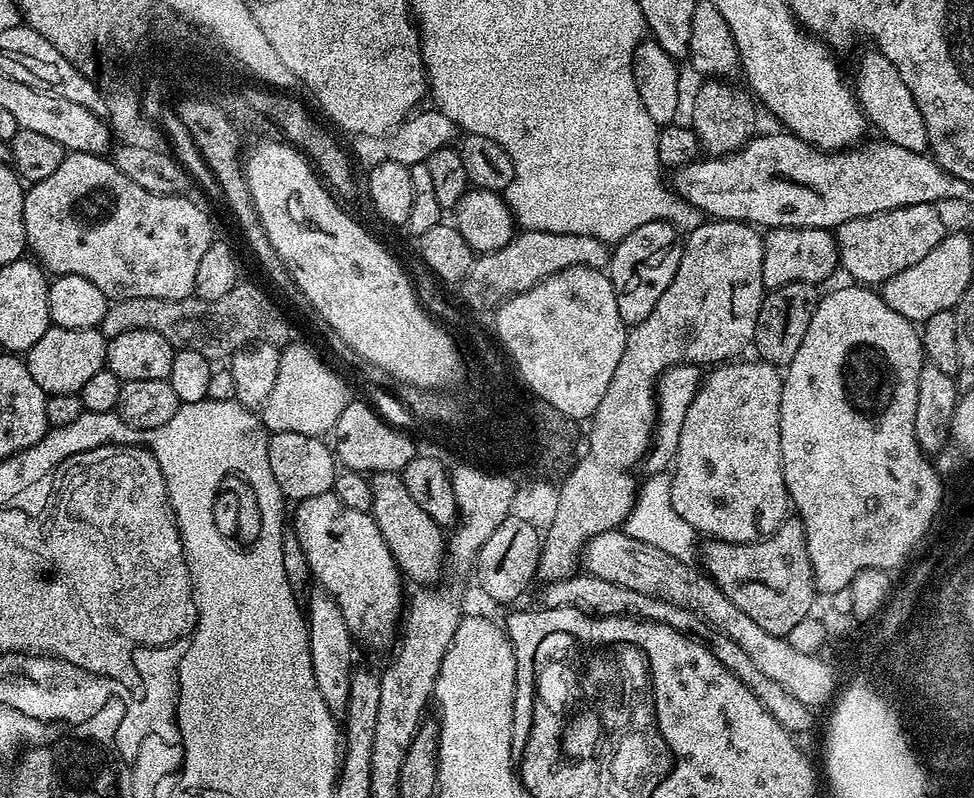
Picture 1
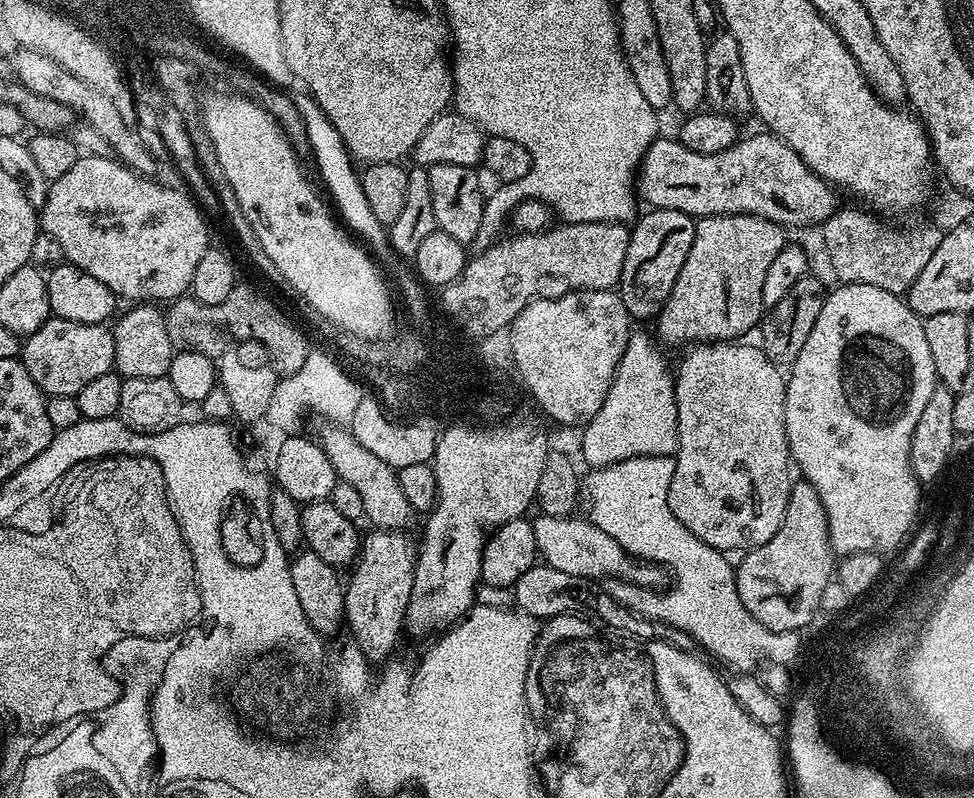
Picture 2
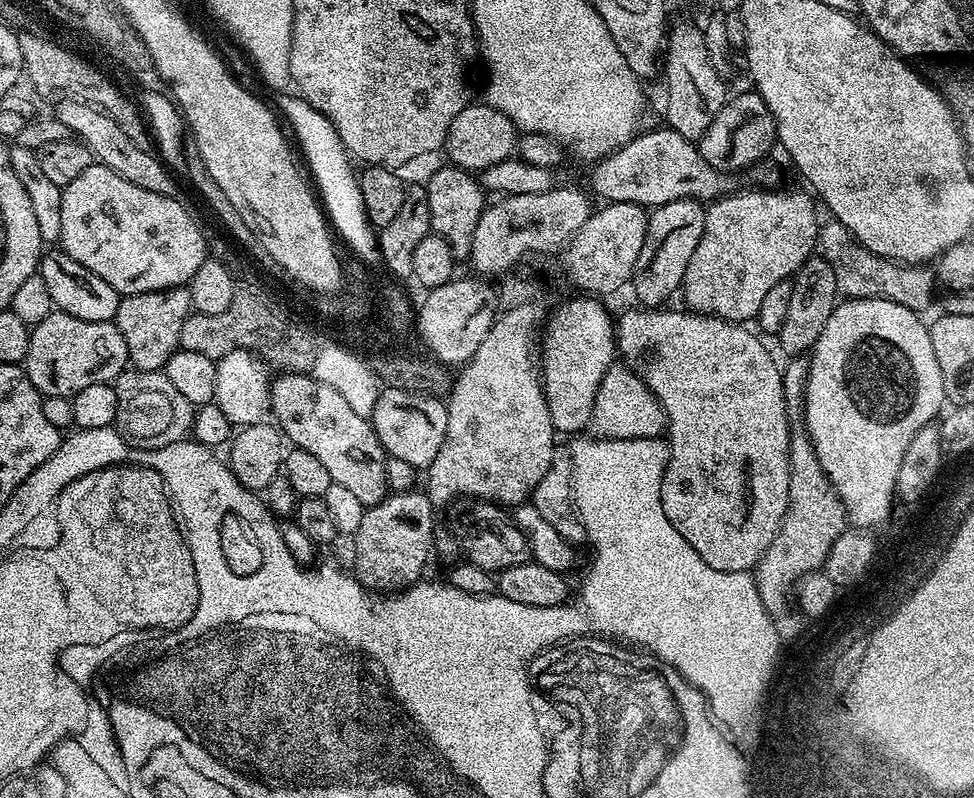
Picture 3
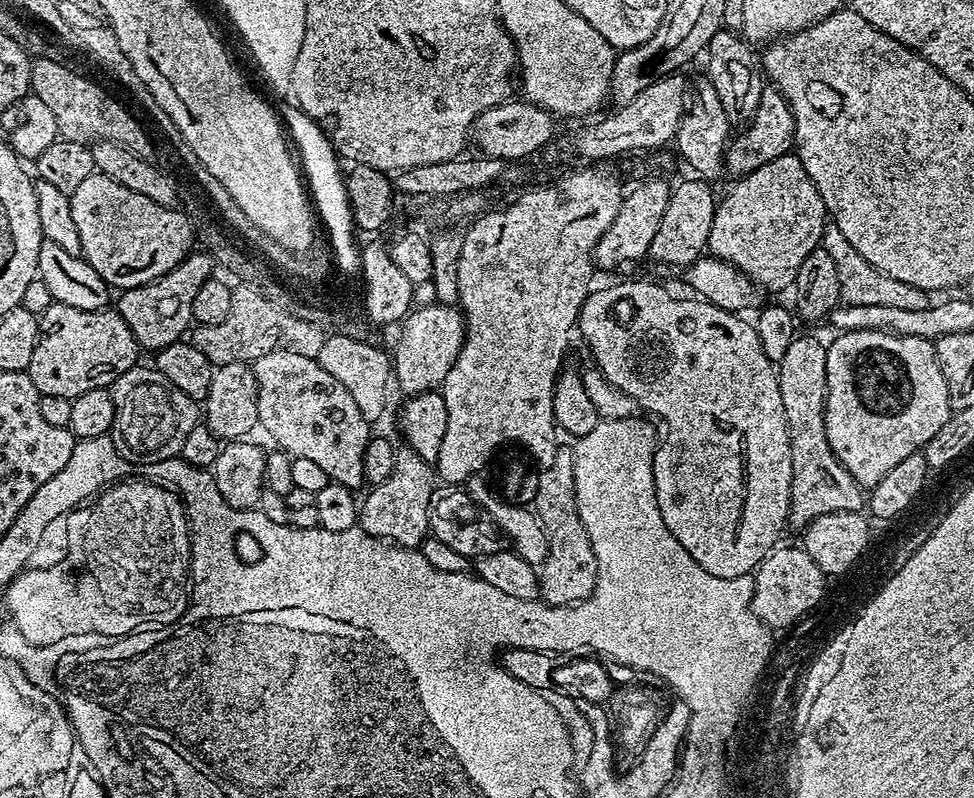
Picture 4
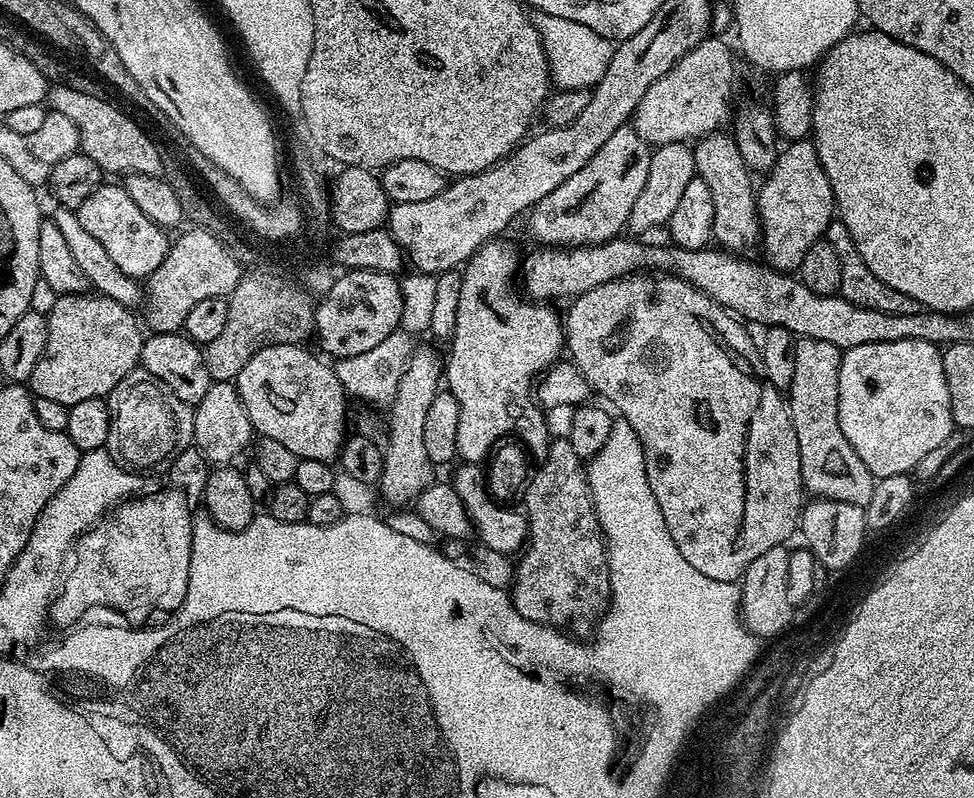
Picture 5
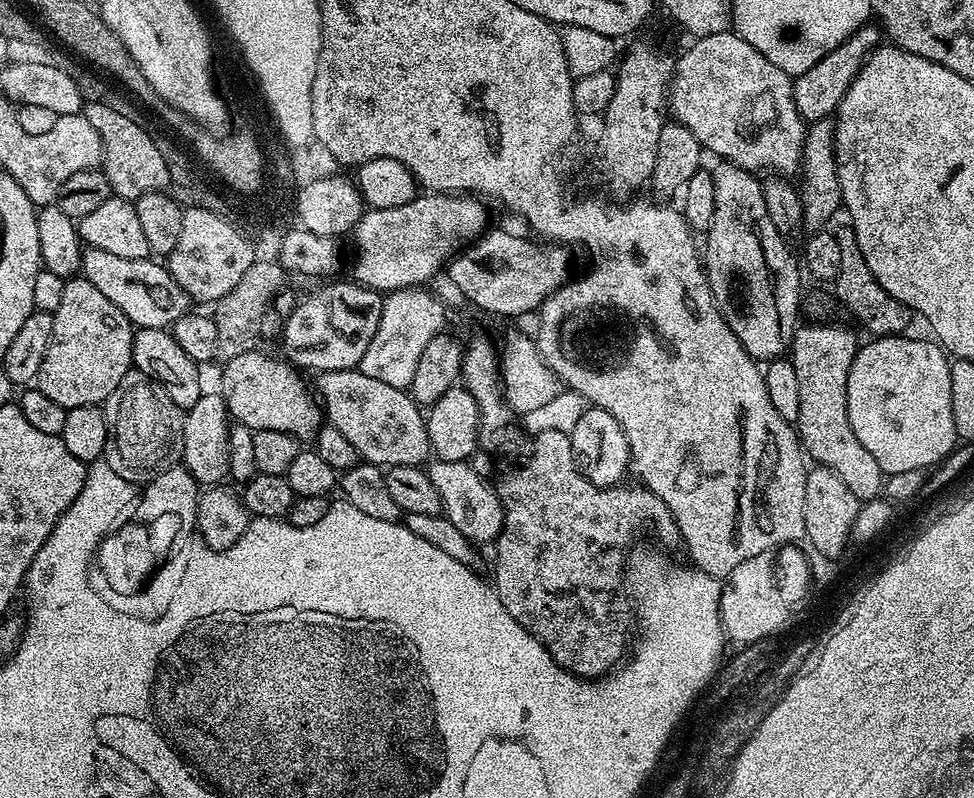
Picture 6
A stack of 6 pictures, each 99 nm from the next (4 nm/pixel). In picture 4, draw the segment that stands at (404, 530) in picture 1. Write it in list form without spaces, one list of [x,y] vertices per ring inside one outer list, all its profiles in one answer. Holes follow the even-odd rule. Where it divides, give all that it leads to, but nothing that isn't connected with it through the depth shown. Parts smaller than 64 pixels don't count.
[[[278,347],[270,354],[262,354],[262,358],[251,365],[251,370],[256,375],[259,427],[268,431],[269,438],[276,443],[273,445],[293,458],[314,458],[314,462],[326,470],[333,484],[353,490],[365,487],[362,460],[370,439],[370,421],[362,414],[362,410],[358,410],[358,402],[350,398],[350,390],[346,390],[346,386],[342,386],[334,374],[329,374],[317,357],[298,354],[291,348]]]

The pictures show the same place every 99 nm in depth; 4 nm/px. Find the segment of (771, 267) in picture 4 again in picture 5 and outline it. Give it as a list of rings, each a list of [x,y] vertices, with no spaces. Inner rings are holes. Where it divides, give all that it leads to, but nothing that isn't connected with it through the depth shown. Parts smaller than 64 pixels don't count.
[[[811,139],[794,140],[781,151],[772,170],[763,177],[764,185],[759,185],[756,193],[756,215],[760,218],[760,234],[762,237],[763,259],[777,272],[792,274],[797,271],[806,258],[806,250],[814,246],[817,240],[827,233],[829,224],[836,212],[836,199],[830,186],[830,178],[826,178],[826,170],[822,170],[822,162],[818,158],[818,150]]]

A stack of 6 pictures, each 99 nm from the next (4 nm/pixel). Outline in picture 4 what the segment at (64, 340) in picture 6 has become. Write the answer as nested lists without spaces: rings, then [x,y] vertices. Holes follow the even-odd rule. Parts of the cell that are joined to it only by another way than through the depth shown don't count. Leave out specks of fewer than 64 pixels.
[[[54,302],[39,313],[38,319],[40,337],[27,373],[41,396],[58,394],[58,398],[72,401],[78,394],[86,394],[86,390],[108,388],[126,370],[137,367],[136,339],[115,310],[74,310],[74,306]]]

